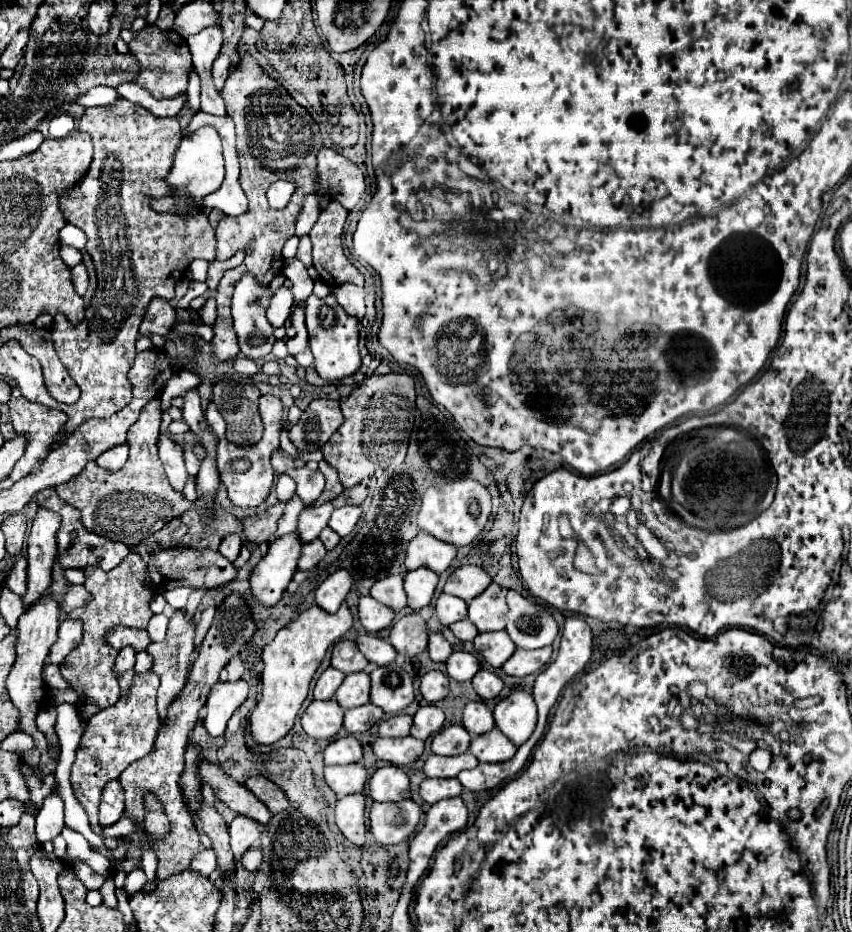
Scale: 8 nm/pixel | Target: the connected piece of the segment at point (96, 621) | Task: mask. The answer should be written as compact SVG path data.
M130 553L116 569L110 569L110 571L102 571L98 567L86 567L84 587L90 589L90 593L94 595L94 599L90 602L91 608L87 609L87 606L82 610L78 608L67 617L83 621L82 643L64 659L60 673L64 675L64 679L70 681L72 689L78 691L80 695L80 703L76 707L78 713L88 713L92 717L94 713L114 705L120 699L118 679L112 671L118 651L106 645L106 633L114 629L114 625L128 625L128 627L144 629L148 625L148 619L152 617L148 603L154 595L154 585L142 557L136 553Z

